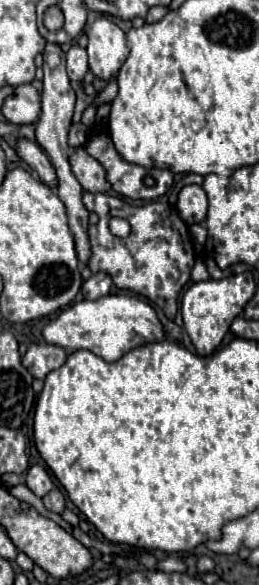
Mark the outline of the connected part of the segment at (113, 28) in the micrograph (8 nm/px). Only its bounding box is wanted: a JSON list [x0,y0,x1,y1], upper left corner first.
[86,16,128,80]

